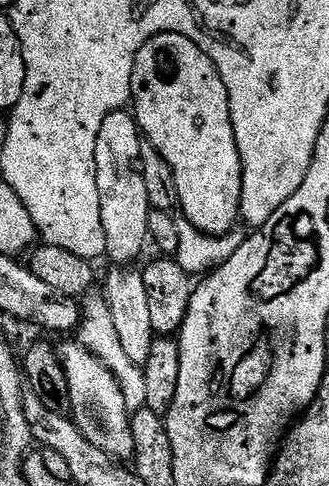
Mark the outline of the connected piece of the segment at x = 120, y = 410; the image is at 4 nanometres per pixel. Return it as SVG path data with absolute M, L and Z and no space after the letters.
M79 342L59 345L60 364L64 367L66 382L70 390L70 417L78 426L80 433L98 450L102 450L117 462L128 462L135 457L134 434L130 409L126 406L126 398L122 398L122 390L106 370L106 366L94 354L83 348Z

